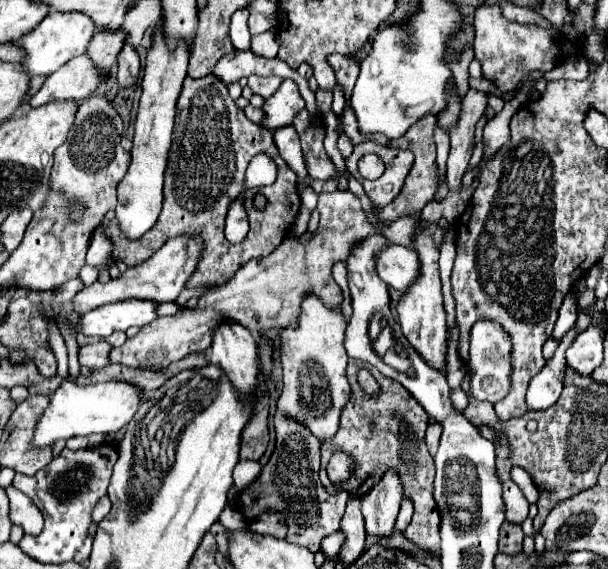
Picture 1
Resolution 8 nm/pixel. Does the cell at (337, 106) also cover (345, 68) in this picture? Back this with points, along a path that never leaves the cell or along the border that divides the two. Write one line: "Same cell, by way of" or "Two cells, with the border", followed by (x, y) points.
Two cells, with the border (337, 82), (343, 87), (345, 91), (346, 104), (344, 112)

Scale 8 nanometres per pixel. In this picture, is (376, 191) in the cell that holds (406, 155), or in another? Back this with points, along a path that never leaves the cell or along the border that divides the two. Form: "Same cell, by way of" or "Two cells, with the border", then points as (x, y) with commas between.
Same cell, by way of (379, 188)

